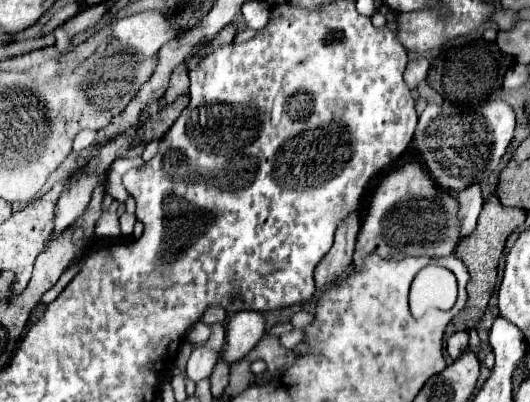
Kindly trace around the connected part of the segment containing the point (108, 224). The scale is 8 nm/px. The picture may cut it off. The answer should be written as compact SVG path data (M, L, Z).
M114 206L110 208L110 212L100 216L100 220L95 226L95 234L100 238L116 238L116 236L120 236L120 226L118 226L118 216L116 216Z

